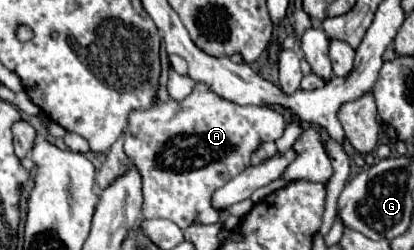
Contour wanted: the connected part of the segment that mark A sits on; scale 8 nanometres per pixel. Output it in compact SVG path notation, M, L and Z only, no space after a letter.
M198 83L182 101L168 99L150 109L132 111L124 133L124 153L142 177L144 217L170 219L180 229L194 221L216 223L218 213L210 205L212 193L242 173L262 143L280 139L284 127L280 111L268 105L236 105L220 99L204 83Z

